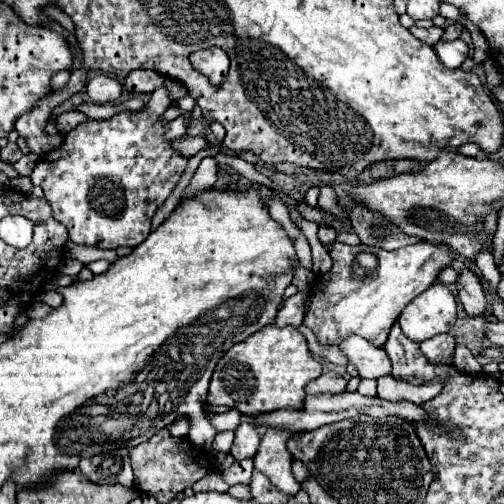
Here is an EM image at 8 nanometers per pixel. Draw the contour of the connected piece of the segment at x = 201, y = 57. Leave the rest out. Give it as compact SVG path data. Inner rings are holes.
M212 46L212 48L206 48L206 50L192 52L188 56L188 60L200 74L204 74L210 80L210 84L220 86L226 80L230 62L228 62L228 56L222 48Z

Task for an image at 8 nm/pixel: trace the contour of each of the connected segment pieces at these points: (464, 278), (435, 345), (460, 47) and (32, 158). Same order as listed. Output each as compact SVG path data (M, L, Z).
M464 268L460 272L460 278L456 282L456 290L458 290L458 298L460 298L468 316L486 316L488 314L486 294L480 286L480 278L472 270Z
M438 334L434 338L420 342L422 354L432 364L452 364L454 346L456 346L456 340L452 340L452 334Z
M462 40L438 42L434 44L434 50L446 68L460 68L462 62L468 58L468 46Z
M34 153L23 155L21 159L13 164L13 167L17 170L21 176L29 176L38 163L39 157Z

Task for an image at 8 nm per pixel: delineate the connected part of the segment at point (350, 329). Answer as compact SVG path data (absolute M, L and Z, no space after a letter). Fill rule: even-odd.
M334 242L330 248L330 256L332 256L332 268L326 274L320 274L314 282L314 288L310 290L310 304L304 316L304 324L316 334L320 344L338 344L346 334L358 334L362 338L366 338L370 344L374 346L384 346L388 332L392 328L392 324L396 322L396 318L400 316L402 308L418 294L422 294L440 274L440 270L452 266L454 260L454 252L446 246L446 244L432 244L432 242L420 242L414 246L404 246L398 250L382 250L382 248L364 248L364 244L360 246L348 246L342 242ZM360 252L372 252L378 258L378 266L374 272L364 274L364 276L356 276L354 264L356 264L356 256Z

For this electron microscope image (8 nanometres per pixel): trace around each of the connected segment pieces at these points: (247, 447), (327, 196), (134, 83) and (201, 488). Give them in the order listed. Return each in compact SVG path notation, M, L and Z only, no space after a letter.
M242 422L236 430L234 430L234 444L232 444L232 450L230 454L236 458L236 460L242 460L242 458L252 458L258 450L258 444L260 444L260 434L258 430L250 424L250 422Z
M322 184L320 186L320 196L318 196L318 206L334 216L344 216L344 210L338 206L338 198L336 198L336 192L332 190L332 186L326 186Z
M132 70L124 80L124 88L134 94L154 92L160 84L164 84L164 76L160 76L152 70Z
M210 472L206 474L202 480L198 480L192 490L194 492L208 492L208 490L216 490L216 492L226 492L230 486L224 482L224 478L218 472Z

